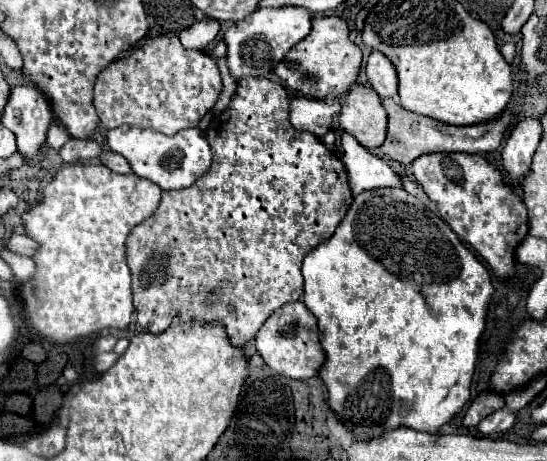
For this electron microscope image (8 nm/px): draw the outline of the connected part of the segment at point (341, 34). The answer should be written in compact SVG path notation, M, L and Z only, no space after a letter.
M339 16L315 18L311 34L295 44L285 58L275 66L275 74L287 84L287 88L301 92L307 98L341 98L349 92L361 72L361 48L349 38L349 26Z

